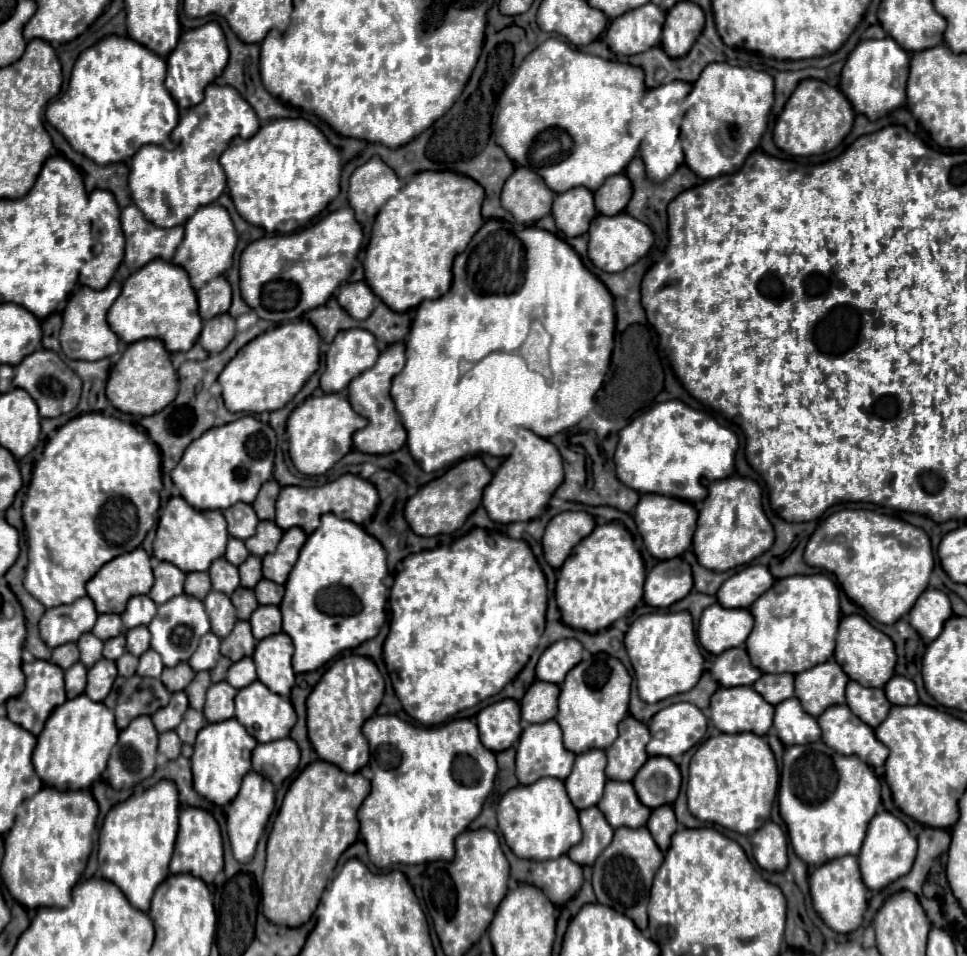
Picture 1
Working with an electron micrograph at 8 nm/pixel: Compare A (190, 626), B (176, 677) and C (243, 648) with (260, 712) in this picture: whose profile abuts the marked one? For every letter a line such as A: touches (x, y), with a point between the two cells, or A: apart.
A: apart
B: apart
C: apart

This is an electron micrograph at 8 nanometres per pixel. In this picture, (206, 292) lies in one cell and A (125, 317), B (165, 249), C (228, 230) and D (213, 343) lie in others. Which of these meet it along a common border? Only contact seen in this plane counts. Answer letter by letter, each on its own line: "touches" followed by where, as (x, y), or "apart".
A: touches (198, 306)
B: apart
C: touches (209, 280)
D: touches (214, 315)

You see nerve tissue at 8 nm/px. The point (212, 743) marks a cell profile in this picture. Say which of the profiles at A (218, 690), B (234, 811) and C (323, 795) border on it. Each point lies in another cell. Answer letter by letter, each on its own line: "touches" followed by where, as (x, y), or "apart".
A: touches (220, 721)
B: touches (238, 788)
C: apart

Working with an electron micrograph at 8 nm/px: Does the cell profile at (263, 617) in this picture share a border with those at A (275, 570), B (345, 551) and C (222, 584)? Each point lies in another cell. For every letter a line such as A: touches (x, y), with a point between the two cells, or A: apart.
A: apart
B: touches (281, 618)
C: apart

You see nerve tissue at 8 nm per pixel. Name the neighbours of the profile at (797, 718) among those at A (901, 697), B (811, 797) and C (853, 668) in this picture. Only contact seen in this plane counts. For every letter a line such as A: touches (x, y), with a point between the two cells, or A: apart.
A: apart
B: touches (802, 743)
C: apart

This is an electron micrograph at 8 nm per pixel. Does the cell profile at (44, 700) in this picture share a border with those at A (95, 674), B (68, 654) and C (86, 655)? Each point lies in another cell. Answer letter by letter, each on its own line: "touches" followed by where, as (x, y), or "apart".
A: apart
B: touches (57, 665)
C: apart

